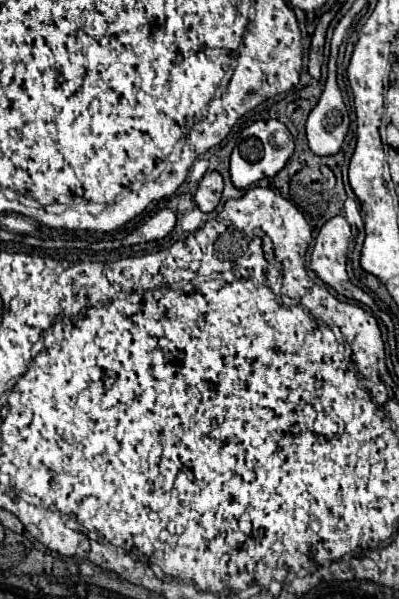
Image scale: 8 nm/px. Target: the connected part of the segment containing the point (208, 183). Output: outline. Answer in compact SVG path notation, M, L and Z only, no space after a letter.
M217 171L205 173L197 187L195 203L203 213L211 213L217 207L221 193L223 193L223 177Z

